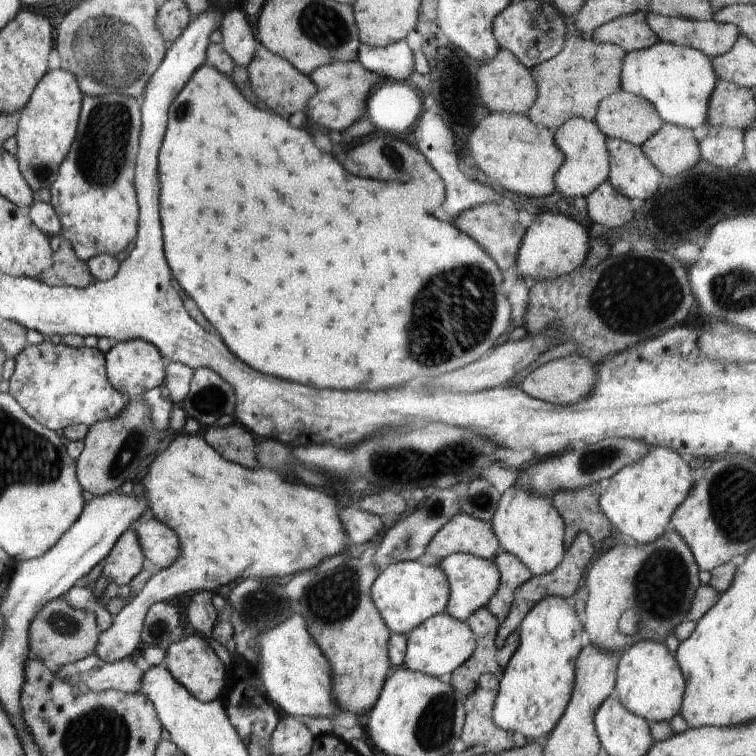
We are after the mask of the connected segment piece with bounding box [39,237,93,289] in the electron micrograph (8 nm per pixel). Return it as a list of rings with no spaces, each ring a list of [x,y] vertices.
[[[60,237],[60,248],[52,254],[52,257],[52,267],[42,272],[39,279],[47,286],[72,286],[84,289],[93,282],[86,262],[76,257],[72,244],[68,240]]]

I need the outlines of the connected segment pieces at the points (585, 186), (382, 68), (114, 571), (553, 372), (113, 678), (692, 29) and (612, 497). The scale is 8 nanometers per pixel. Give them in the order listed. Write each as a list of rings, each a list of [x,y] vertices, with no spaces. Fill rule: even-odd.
[[[574,116],[554,131],[557,148],[564,154],[565,160],[559,172],[556,172],[556,192],[564,198],[573,200],[584,197],[605,181],[609,180],[609,151],[607,137],[598,129],[594,121]]]
[[[405,40],[386,47],[370,47],[361,44],[357,60],[368,71],[392,81],[407,81],[415,72],[414,54]]]
[[[126,530],[107,555],[102,575],[109,584],[130,585],[132,579],[142,570],[144,558],[136,530]]]
[[[573,353],[536,368],[517,386],[531,398],[554,405],[567,406],[574,405],[587,398],[594,391],[596,382],[596,367],[592,366],[588,360],[578,353]]]
[[[95,653],[76,663],[67,663],[52,674],[72,687],[85,684],[93,692],[113,689],[124,693],[139,691],[143,676],[143,672],[137,668],[132,658],[106,663]]]
[[[647,12],[647,22],[659,41],[689,47],[712,58],[729,52],[739,40],[739,29],[733,23],[720,23],[714,20],[696,21],[681,17],[666,17]]]
[[[665,447],[650,448],[643,460],[622,468],[615,476],[604,484],[599,497],[600,511],[606,519],[623,536],[630,536],[637,544],[651,544],[655,542],[670,527],[672,514],[676,508],[688,497],[692,486],[695,484],[690,476],[687,458],[678,455]]]

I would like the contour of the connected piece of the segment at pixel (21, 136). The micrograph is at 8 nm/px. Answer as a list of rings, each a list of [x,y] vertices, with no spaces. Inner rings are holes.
[[[61,68],[49,70],[36,84],[28,104],[20,113],[15,135],[18,141],[15,158],[22,177],[35,194],[40,188],[49,189],[56,179],[60,164],[72,147],[83,96],[73,73]]]

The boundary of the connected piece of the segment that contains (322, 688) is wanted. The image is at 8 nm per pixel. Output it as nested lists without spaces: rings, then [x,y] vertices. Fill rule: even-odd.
[[[302,616],[290,618],[260,633],[255,642],[259,649],[261,684],[266,696],[292,717],[330,717],[342,711],[331,696],[331,667],[320,648],[311,640]]]

